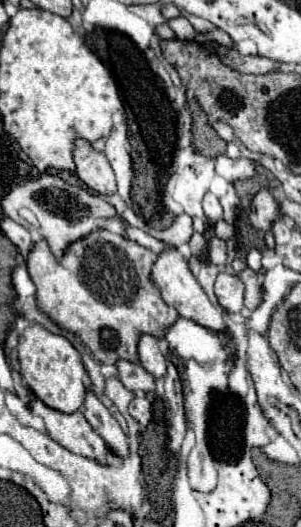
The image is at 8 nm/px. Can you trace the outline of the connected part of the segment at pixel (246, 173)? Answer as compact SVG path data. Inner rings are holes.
M228 155L216 157L216 173L222 175L226 181L232 181L232 183L236 179L252 179L252 177L256 177L256 169L254 169L252 161L250 161L250 167L248 167L246 157L230 159Z

